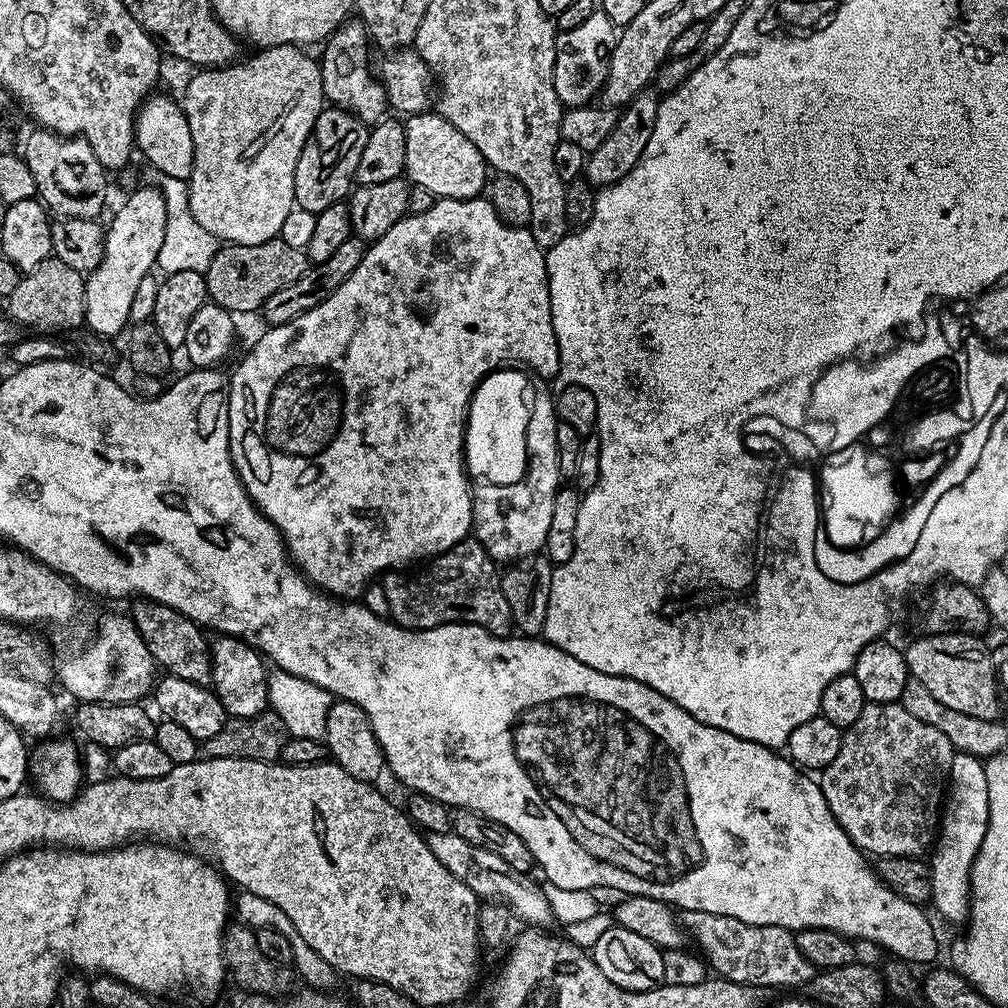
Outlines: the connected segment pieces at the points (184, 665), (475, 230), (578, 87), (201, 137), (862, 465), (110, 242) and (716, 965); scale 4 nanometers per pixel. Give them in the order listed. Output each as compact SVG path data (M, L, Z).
M143 598L133 601L130 615L156 664L167 675L207 687L212 681L211 645L205 631L172 607Z
M477 198L475 200L442 200L437 199L430 210L422 214L409 214L404 216L382 238L378 238L365 251L362 262L358 262L358 270L338 286L330 298L326 298L318 306L306 310L298 318L294 318L285 324L278 324L267 329L268 333L249 350L244 356L244 361L236 368L236 373L231 373L228 385L228 449L232 455L232 465L236 468L236 473L240 476L240 481L244 483L244 489L250 494L250 498L260 509L261 514L274 526L280 529L284 545L288 547L288 555L292 557L293 564L299 571L304 573L309 584L316 585L321 592L335 596L337 598L356 598L363 593L365 585L375 581L381 574L399 569L400 564L408 564L411 560L423 561L440 555L441 552L450 550L458 541L465 539L473 531L472 525L472 486L466 471L466 461L464 458L464 433L466 431L466 421L468 419L468 405L472 402L472 393L476 391L476 385L488 375L489 372L497 371L507 360L521 360L524 364L529 364L537 372L539 379L544 382L552 382L560 375L560 351L558 350L558 338L554 334L554 322L552 321L552 307L550 306L550 290L548 289L548 262L545 249L534 242L531 231L528 228L511 228L509 224L504 224L502 218L494 210L492 203L487 198Z
M597 10L574 30L560 32L556 37L556 57L554 58L554 90L565 109L583 108L591 105L592 100L601 95L604 81L608 78L608 62L616 48L618 29L606 18L606 14Z
M295 44L262 48L255 53L257 56L252 56L249 60L242 61L243 59L241 59L239 62L233 62L223 68L206 68L197 71L195 73L197 76L184 88L182 107L190 126L190 135L193 138L194 146L193 172L192 176L187 180L189 208L195 221L203 229L208 230L210 234L216 236L216 239L220 242L254 246L258 242L275 240L280 235L282 221L286 219L286 214L290 214L290 210L296 207L296 199L294 198L294 170L298 166L298 154L302 154L302 146L306 146L318 114L324 111L326 107L324 91L322 90L320 65L313 57L311 60L304 52L307 51Z
M875 446L874 449L850 449L850 451L845 456L828 456L828 458L822 458L820 460L820 452L818 452L818 456L812 456L810 458L810 462L826 476L826 486L828 486L828 496L830 496L830 508L828 508L828 512L826 512L826 538L830 538L830 546L836 550L836 552L842 552L842 554L856 554L856 552L866 552L866 550L870 550L882 536L886 536L888 534L888 530L894 526L894 524L898 524L898 522L904 522L904 474L896 474L893 476L893 480L890 477L884 476L884 457L886 457L886 452L882 449L881 446Z
M155 186L136 188L128 201L106 224L104 233L104 256L101 264L87 273L84 281L84 324L101 338L116 336L125 331L129 323L130 302L138 291L138 282L157 267L159 250L166 233L166 202Z
M684 912L685 933L696 939L703 959L717 977L749 984L752 988L796 988L807 985L817 969L798 950L795 935L789 929L765 924L747 924L733 916L719 916L709 912Z

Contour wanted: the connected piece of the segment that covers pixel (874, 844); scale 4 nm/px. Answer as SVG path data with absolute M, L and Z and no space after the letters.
M899 702L895 704L865 703L862 714L858 717L858 722L854 722L854 726L843 729L842 746L838 750L838 758L834 758L834 762L830 762L830 766L823 768L819 773L818 783L826 798L826 806L830 810L830 814L834 814L838 826L842 826L844 833L856 843L861 852L865 854L873 852L876 858L885 856L915 856L920 858L925 855L924 851L927 853L933 847L942 823L942 805L946 800L946 781L953 755L954 749L950 738L946 738L946 734L942 734L942 730L936 729L935 726L929 726L928 723L921 722L918 718L913 718Z

